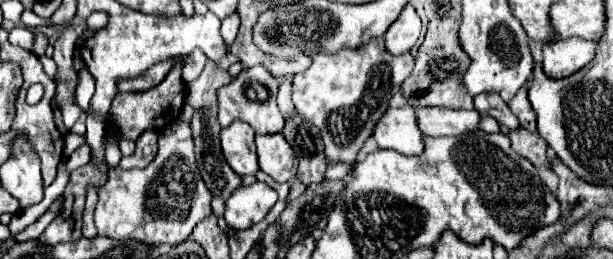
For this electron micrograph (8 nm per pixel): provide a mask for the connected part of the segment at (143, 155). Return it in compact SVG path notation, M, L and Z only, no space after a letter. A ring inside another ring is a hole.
M146 131L144 135L140 135L140 139L136 141L136 151L130 155L130 157L122 157L120 161L120 167L122 169L142 169L146 167L154 155L156 155L156 139L158 139L158 133L156 131Z

